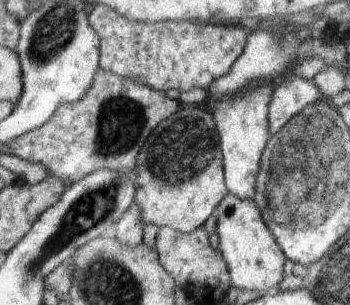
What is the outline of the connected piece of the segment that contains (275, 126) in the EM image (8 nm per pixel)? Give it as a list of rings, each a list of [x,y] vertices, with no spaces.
[[[301,76],[286,77],[271,95],[267,120],[269,130],[275,134],[305,107],[326,100],[312,80]]]

